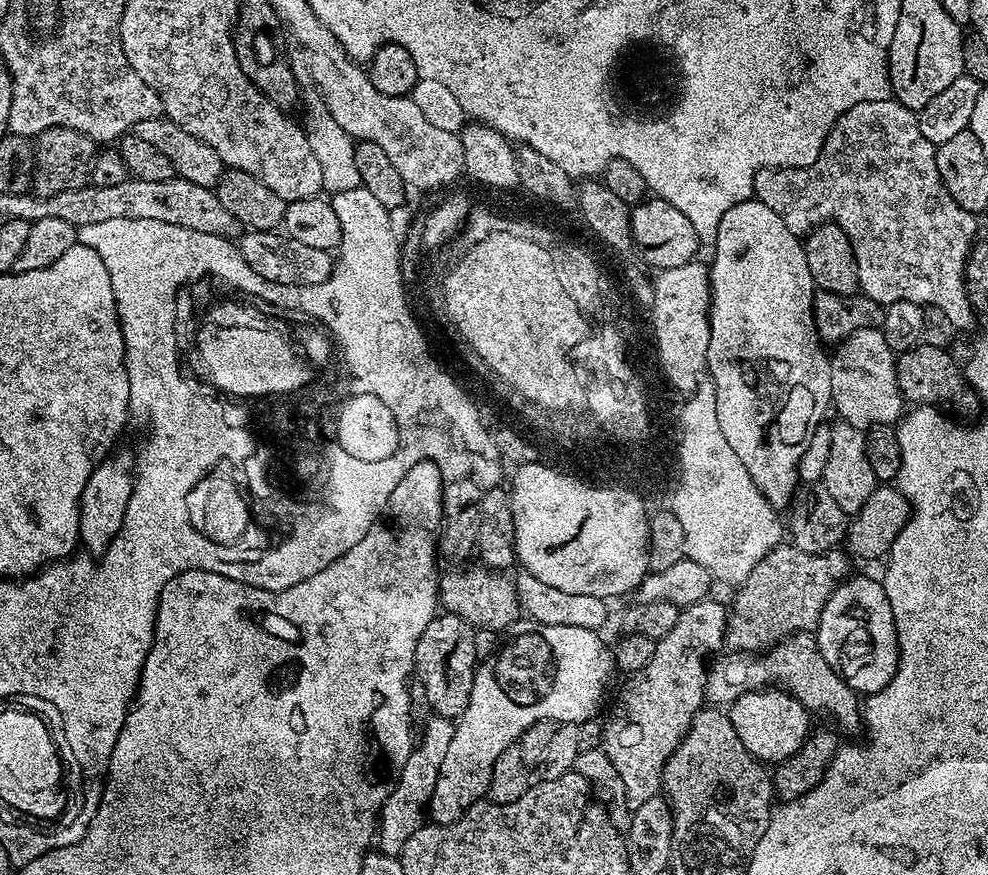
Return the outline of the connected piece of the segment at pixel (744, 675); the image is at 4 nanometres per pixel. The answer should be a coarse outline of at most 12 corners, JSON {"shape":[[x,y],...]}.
{"shape":[[797,632],[760,654],[721,655],[709,705],[731,706],[777,680],[809,713],[861,731],[861,697]]}

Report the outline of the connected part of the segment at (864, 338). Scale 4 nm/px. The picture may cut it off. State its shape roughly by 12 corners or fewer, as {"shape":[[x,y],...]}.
{"shape":[[876,326],[830,358],[833,409],[864,430],[904,414],[896,354]]}

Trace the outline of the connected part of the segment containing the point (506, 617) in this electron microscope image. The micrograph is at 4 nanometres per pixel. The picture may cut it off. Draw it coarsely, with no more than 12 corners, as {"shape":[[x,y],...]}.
{"shape":[[483,566],[439,577],[445,613],[503,633],[522,616],[516,586]]}

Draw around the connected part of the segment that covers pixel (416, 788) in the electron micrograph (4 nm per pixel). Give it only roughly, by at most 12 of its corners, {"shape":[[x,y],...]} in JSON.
{"shape":[[433,715],[380,811],[378,848],[399,857],[425,823],[453,721]]}

